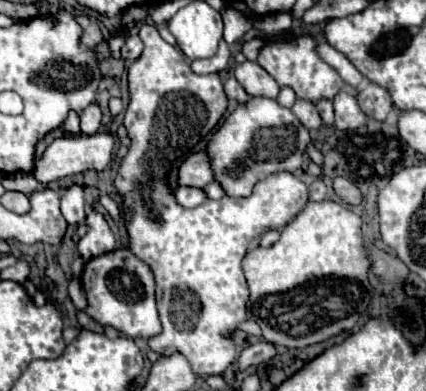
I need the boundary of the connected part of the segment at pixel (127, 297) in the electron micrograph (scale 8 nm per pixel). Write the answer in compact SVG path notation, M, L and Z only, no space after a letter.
M113 250L89 260L83 268L81 284L89 300L85 312L99 324L109 324L129 338L151 338L161 332L151 268L135 258L131 250Z

